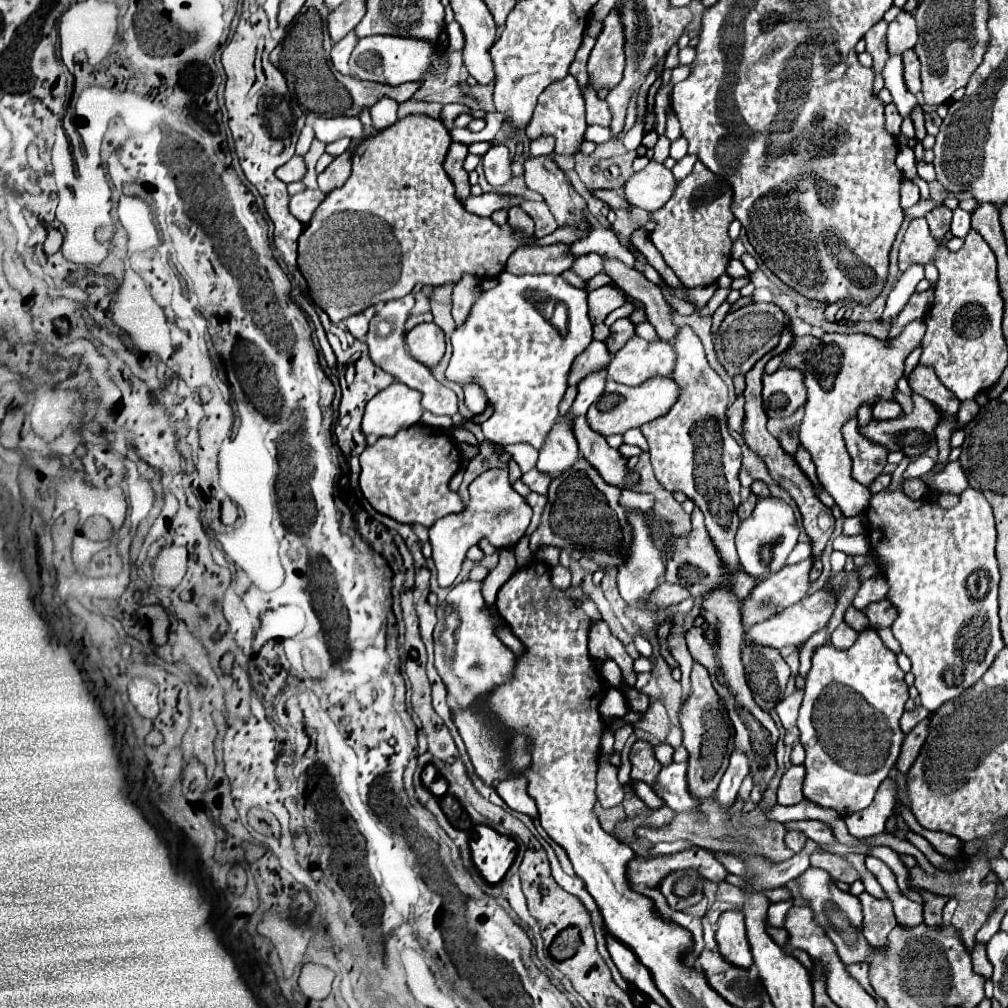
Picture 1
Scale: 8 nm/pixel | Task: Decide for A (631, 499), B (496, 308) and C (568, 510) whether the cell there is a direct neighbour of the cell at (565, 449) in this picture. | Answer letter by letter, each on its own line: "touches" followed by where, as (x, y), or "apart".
A: apart
B: touches (547, 433)
C: touches (567, 469)

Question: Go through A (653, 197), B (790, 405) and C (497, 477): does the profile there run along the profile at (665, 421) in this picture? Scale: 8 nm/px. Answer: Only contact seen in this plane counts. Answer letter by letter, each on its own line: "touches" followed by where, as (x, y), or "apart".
A: apart
B: apart
C: apart

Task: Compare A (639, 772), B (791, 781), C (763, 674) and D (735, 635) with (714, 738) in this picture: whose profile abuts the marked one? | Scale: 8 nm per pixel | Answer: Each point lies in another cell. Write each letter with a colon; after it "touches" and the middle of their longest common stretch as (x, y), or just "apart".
A: apart
B: apart
C: apart
D: touches (717, 692)

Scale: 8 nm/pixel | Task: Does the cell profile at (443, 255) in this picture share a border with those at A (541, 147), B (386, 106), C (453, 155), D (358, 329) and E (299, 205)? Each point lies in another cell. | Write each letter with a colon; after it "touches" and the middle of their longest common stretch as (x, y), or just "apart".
A: apart
B: touches (388, 126)
C: touches (448, 174)
D: touches (360, 311)
E: touches (315, 209)

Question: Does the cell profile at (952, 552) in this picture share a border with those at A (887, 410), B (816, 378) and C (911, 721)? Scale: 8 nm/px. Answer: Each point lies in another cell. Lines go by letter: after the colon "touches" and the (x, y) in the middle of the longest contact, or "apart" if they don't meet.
A: apart
B: touches (868, 504)
C: touches (924, 707)

